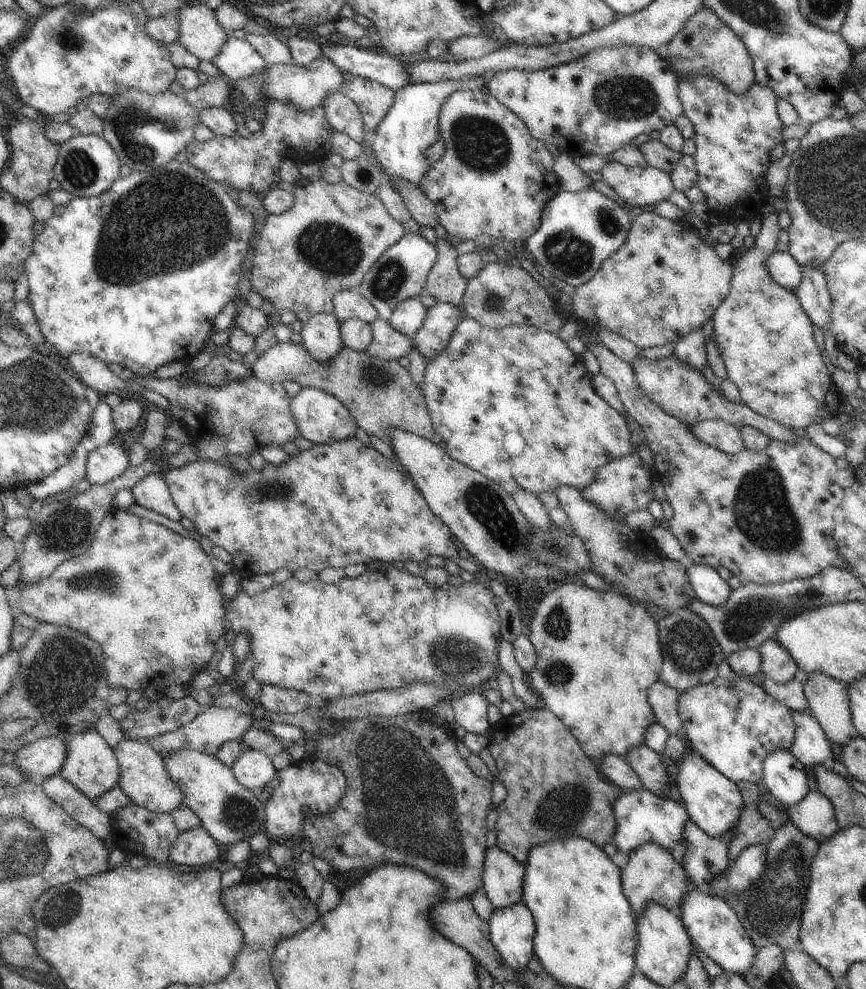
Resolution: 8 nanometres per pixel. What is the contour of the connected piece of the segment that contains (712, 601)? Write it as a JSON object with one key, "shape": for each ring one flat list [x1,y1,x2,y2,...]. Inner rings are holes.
{"shape":[[693,564,686,570,690,588,702,602,712,606,722,604,730,594,730,586,721,571,706,565]]}

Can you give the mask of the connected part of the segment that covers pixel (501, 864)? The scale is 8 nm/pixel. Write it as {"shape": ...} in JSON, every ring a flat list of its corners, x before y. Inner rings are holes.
{"shape":[[498,845,487,848,482,887,494,908,522,900,525,865]]}

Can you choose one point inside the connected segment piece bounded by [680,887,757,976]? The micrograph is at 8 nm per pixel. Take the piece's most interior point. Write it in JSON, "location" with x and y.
{"location":[711,922]}

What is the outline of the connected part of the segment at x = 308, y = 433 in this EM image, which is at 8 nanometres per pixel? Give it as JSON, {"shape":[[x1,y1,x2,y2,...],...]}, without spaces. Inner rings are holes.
{"shape":[[304,387,291,400,290,410,293,421,302,438,307,438,314,445,323,445,333,440,343,441,354,437,357,422,351,412,334,395,314,387]]}

